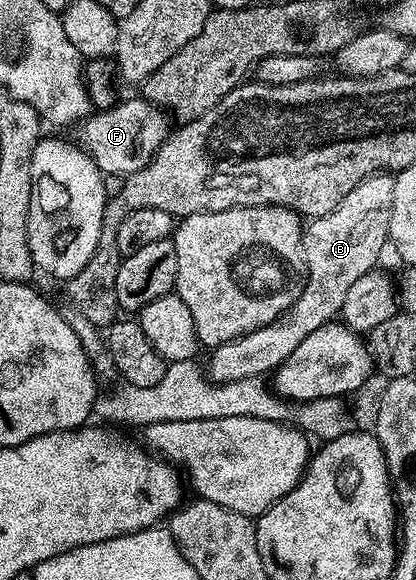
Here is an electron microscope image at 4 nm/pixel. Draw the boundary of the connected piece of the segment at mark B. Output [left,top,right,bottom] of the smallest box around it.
[209,171,394,383]

